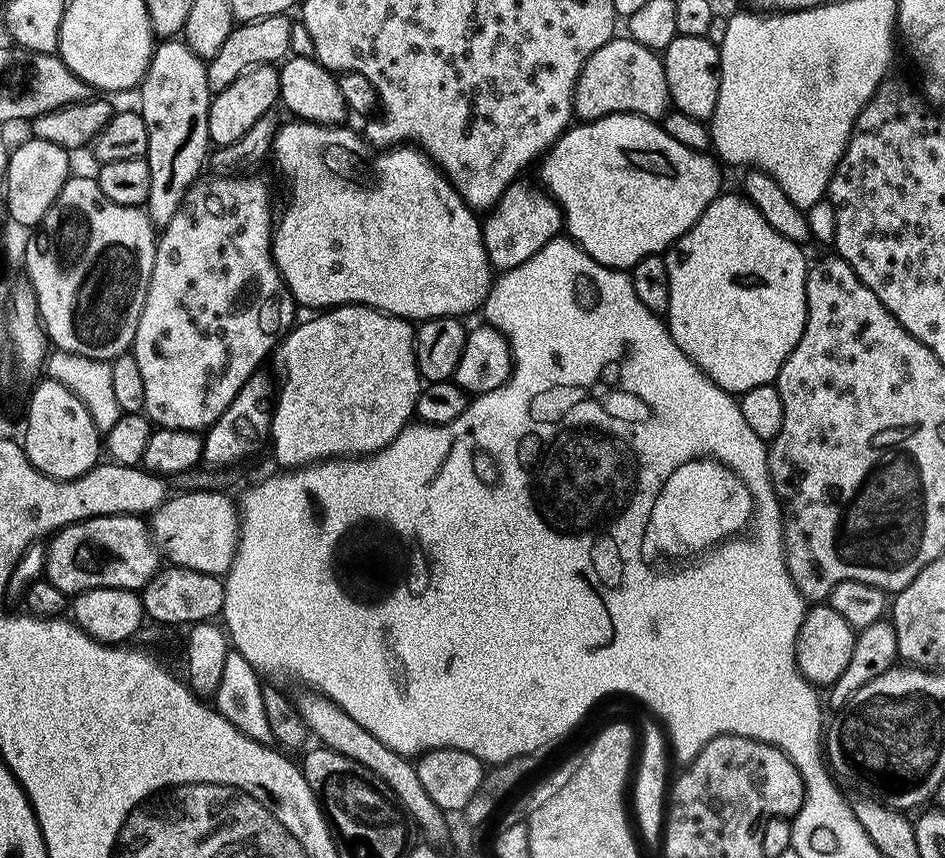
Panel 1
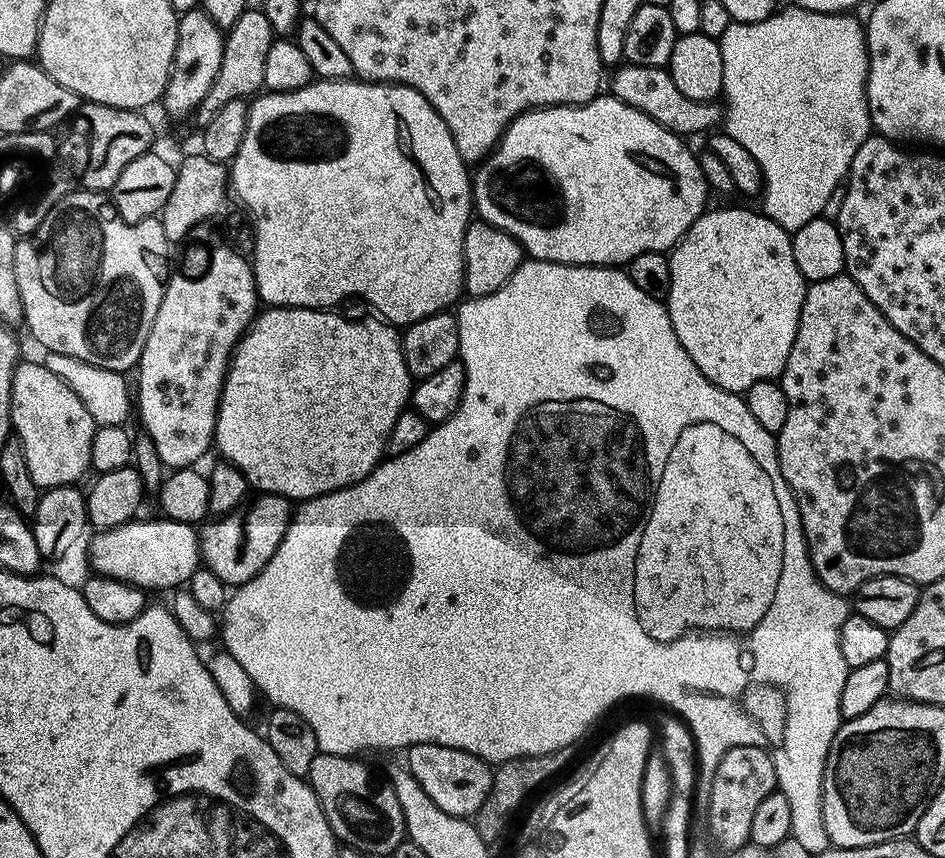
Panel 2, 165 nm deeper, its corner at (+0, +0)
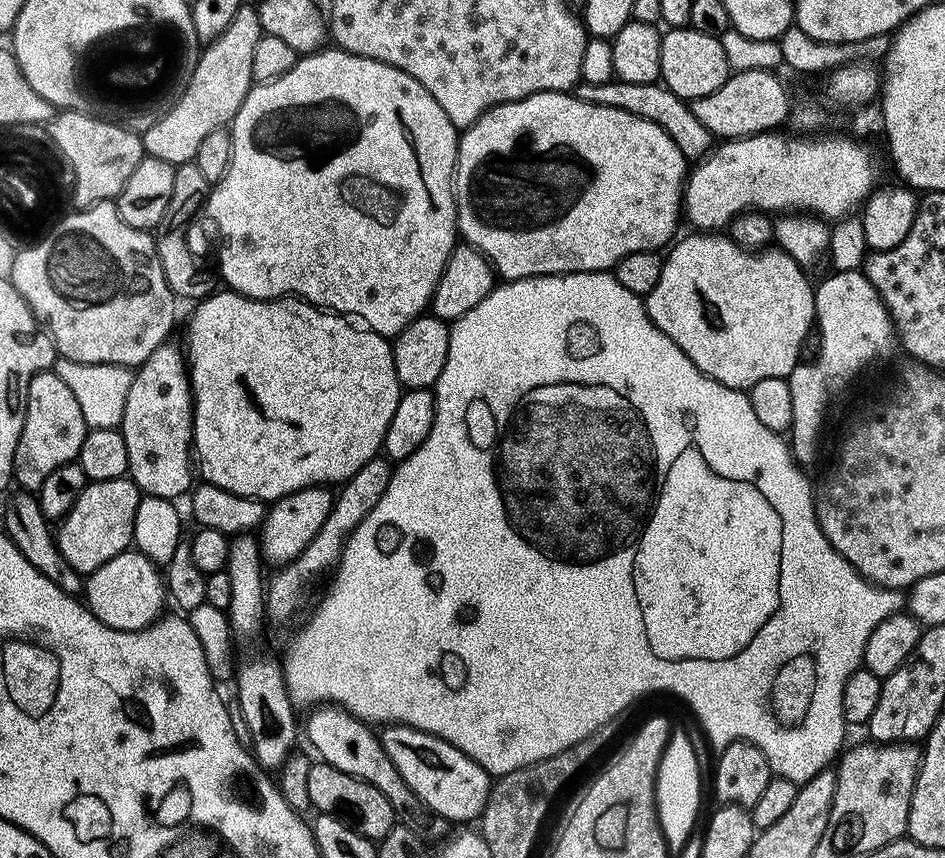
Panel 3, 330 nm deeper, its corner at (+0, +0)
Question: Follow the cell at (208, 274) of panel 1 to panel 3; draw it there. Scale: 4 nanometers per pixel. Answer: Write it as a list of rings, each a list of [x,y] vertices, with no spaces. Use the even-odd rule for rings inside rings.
[[[165,342],[158,346],[158,350],[154,350],[154,354],[150,354],[150,358],[146,358],[144,364],[139,365],[135,369],[132,377],[132,385],[130,386],[130,394],[126,394],[126,410],[122,414],[122,422],[119,426],[120,433],[124,436],[126,442],[126,454],[128,455],[128,476],[141,490],[145,496],[157,496],[158,498],[166,498],[167,500],[176,502],[179,501],[179,496],[189,491],[193,487],[194,479],[192,480],[192,472],[194,476],[194,468],[188,465],[188,456],[193,455],[194,445],[192,443],[192,382],[188,378],[188,366],[186,356],[183,351],[180,352],[172,345],[172,342]]]

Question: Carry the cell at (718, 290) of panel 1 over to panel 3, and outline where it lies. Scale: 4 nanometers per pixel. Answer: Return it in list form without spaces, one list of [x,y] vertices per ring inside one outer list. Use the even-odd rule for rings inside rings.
[[[700,230],[692,235],[696,236],[677,239],[667,249],[661,277],[647,294],[646,307],[654,326],[673,340],[702,374],[727,388],[747,390],[762,378],[788,377],[801,363],[800,347],[816,318],[816,294],[813,281],[808,281],[809,273],[778,246],[749,250],[735,244],[727,234]]]

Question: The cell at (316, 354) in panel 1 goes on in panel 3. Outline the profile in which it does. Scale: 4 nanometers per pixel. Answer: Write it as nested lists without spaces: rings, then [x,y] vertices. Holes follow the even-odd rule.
[[[223,290],[205,295],[195,305],[192,317],[188,320],[188,348],[186,347],[186,363],[188,378],[192,382],[192,443],[195,459],[200,459],[198,472],[203,483],[213,484],[222,490],[230,490],[230,494],[248,496],[251,500],[271,502],[280,500],[286,494],[297,492],[303,488],[317,486],[340,486],[350,479],[366,462],[377,459],[383,449],[386,438],[386,426],[390,426],[390,418],[394,418],[394,410],[398,410],[398,402],[402,395],[402,386],[398,382],[398,374],[394,370],[394,354],[392,345],[385,337],[357,326],[351,319],[331,310],[317,308],[299,298],[281,298],[279,300],[251,300],[249,296],[241,296],[239,292]]]

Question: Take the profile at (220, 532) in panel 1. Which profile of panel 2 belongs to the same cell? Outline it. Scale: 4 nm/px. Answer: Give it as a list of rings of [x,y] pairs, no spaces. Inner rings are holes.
[[[261,492],[253,495],[239,510],[209,519],[199,529],[203,567],[214,570],[214,574],[218,574],[218,578],[222,578],[222,582],[229,586],[250,582],[262,571],[266,562],[274,558],[288,523],[292,521],[293,511],[293,501],[285,496]]]

